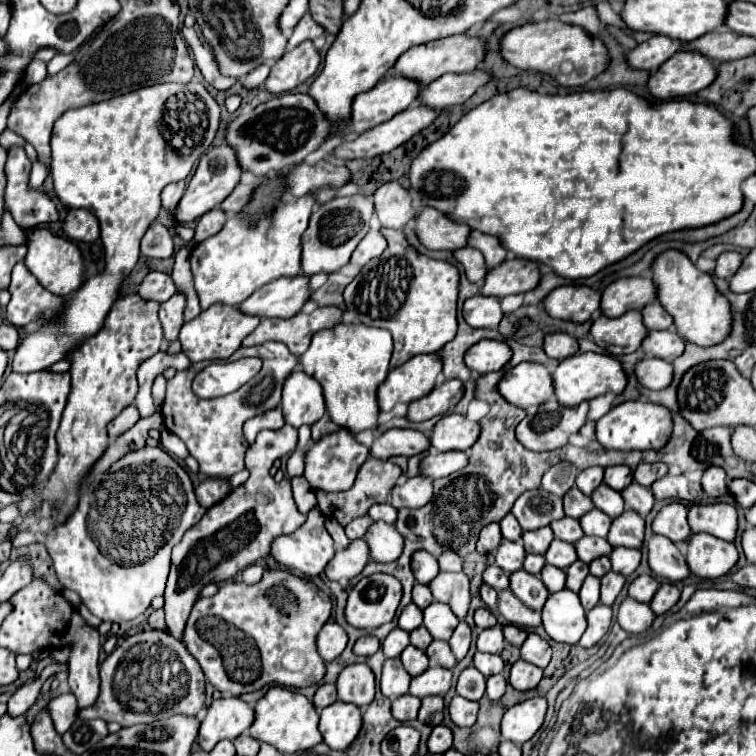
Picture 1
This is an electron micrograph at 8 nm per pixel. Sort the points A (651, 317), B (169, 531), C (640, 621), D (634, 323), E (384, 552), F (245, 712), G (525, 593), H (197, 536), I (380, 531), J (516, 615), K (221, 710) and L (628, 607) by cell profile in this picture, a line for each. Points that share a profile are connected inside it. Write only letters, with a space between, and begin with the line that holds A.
A
B
C L
D
E I
F K
G
H
J

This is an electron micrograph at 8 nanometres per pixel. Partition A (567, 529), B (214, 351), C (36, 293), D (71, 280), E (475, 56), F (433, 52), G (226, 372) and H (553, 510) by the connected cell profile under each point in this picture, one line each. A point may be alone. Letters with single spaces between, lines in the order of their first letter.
A
B
C
D
E F
G
H

